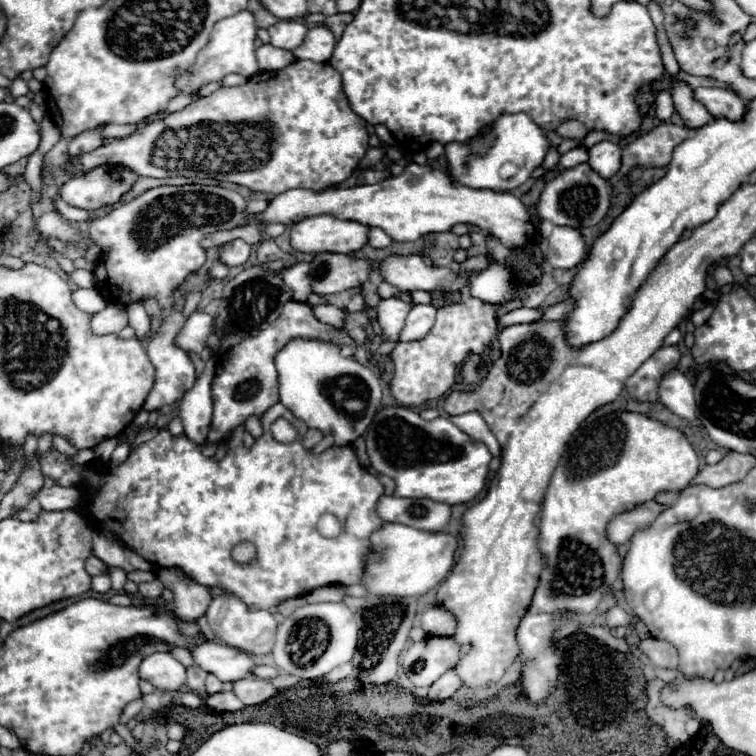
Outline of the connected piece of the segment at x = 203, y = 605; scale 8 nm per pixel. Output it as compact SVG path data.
M161 568L157 572L157 578L173 592L173 610L183 622L195 622L201 614L205 614L209 602L211 602L211 592L207 586L189 580L179 568Z

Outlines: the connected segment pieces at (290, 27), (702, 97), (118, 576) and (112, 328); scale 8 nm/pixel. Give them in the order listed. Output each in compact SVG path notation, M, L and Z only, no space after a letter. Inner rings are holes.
M279 20L275 26L269 28L271 44L283 50L295 50L305 40L307 28L297 20Z
M695 88L695 98L715 118L727 118L737 122L737 120L743 120L743 116L749 110L747 102L727 88Z
M111 568L109 570L109 574L111 574L111 582L113 582L113 590L121 590L123 588L123 584L127 582L127 572L125 570L121 570L121 568Z
M107 306L101 312L91 316L89 326L97 336L117 334L119 330L123 330L127 326L127 312L121 306Z

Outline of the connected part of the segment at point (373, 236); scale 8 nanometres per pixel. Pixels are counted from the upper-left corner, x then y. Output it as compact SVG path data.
M371 228L369 230L369 246L373 246L373 248L387 248L387 246L391 246L391 238L381 230L381 228Z

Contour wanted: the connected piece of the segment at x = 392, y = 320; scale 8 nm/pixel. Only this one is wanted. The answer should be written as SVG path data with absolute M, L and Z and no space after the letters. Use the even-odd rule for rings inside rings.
M387 298L387 300L379 300L377 304L377 320L383 328L383 340L391 338L397 340L399 332L403 328L405 316L409 314L413 304L405 304L399 298Z

